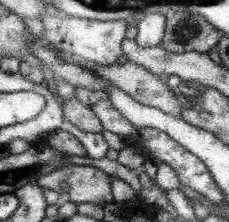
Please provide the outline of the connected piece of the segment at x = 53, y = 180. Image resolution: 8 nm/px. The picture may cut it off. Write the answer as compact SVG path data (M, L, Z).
M70 164L35 180L40 187L66 193L74 203L104 205L113 202L110 176L92 165Z

